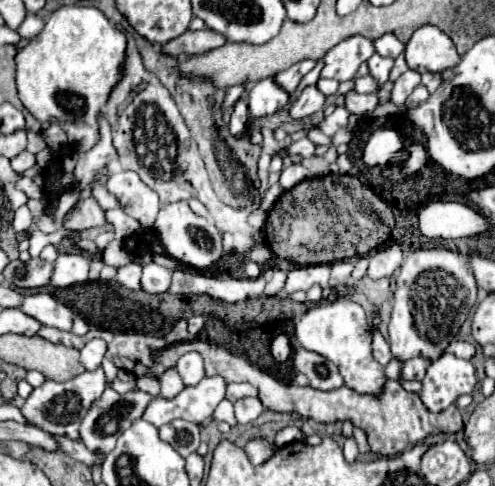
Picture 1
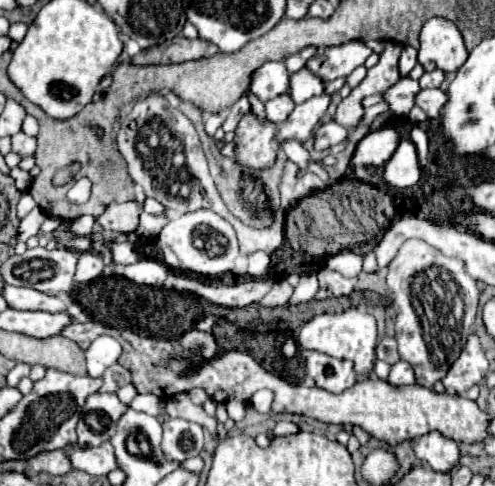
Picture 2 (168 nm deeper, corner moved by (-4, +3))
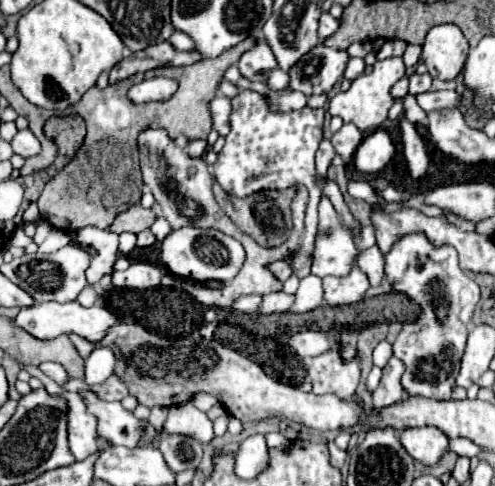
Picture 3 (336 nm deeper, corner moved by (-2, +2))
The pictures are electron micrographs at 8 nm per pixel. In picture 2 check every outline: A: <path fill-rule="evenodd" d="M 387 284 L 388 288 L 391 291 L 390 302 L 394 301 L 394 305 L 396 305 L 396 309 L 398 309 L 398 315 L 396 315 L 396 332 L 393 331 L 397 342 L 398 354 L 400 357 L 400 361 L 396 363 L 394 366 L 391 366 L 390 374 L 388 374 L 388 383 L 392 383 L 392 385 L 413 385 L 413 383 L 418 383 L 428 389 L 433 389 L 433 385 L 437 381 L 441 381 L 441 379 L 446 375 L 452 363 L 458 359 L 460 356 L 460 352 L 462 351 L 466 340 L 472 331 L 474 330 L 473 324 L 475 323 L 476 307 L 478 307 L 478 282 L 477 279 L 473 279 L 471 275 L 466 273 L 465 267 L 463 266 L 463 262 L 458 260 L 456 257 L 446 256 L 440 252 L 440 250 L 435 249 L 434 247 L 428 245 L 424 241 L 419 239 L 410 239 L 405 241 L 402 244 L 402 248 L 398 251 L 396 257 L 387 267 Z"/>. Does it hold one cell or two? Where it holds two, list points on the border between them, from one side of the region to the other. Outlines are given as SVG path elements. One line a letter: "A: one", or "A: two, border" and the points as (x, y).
A: two, border (400, 360), (405, 360), (411, 366), (416, 382)

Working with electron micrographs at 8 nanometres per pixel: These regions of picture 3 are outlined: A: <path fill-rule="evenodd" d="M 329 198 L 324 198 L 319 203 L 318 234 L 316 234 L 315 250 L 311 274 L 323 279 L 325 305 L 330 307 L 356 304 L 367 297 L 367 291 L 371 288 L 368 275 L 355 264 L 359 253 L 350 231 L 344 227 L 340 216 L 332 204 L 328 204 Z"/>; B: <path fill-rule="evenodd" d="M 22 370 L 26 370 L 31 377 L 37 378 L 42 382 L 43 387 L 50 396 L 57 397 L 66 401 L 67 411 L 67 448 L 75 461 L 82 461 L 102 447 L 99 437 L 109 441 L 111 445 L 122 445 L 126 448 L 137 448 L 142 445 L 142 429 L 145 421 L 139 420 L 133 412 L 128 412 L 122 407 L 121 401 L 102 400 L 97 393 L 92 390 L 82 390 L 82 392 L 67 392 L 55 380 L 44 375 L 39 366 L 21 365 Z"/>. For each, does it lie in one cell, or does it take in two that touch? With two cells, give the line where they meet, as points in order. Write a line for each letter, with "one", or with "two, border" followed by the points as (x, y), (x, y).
A: two, border (355, 265), (344, 275), (331, 274), (326, 275), (323, 279)
B: two, border (79, 393), (78, 395), (85, 408), (96, 421), (96, 432), (99, 436)

